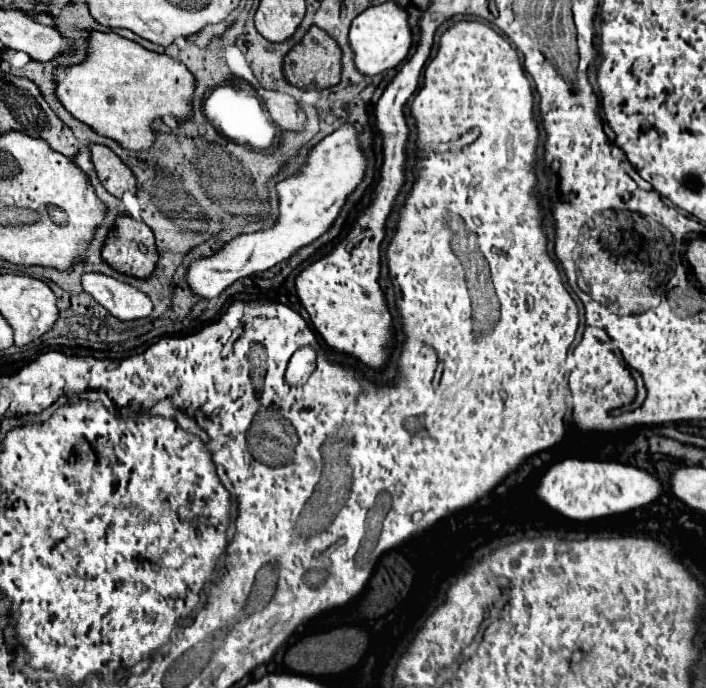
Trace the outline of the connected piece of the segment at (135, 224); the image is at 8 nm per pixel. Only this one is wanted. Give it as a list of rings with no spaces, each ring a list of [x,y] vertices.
[[[119,217],[117,227],[109,233],[105,245],[103,245],[103,259],[119,273],[137,277],[137,279],[147,279],[153,273],[153,267],[157,265],[157,249],[155,249],[155,237],[153,231],[143,223],[133,217]]]

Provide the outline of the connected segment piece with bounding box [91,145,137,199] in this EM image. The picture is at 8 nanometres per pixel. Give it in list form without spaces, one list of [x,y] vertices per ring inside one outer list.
[[[91,145],[91,161],[95,165],[97,177],[103,187],[115,195],[123,197],[123,193],[137,193],[137,181],[131,169],[105,145]]]

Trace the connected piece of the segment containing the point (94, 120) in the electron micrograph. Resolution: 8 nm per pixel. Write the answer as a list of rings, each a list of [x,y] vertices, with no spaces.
[[[93,33],[89,59],[81,65],[61,69],[59,85],[57,85],[59,101],[75,119],[89,125],[97,135],[109,137],[117,141],[121,147],[131,149],[131,151],[145,151],[149,149],[149,145],[153,145],[157,121],[165,117],[187,121],[191,117],[193,93],[195,93],[195,77],[189,73],[189,69],[183,63],[163,53],[147,51],[139,43],[123,39],[117,33]]]

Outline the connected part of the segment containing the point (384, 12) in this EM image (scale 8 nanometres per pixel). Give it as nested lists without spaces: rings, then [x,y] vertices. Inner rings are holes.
[[[385,1],[369,7],[359,17],[355,17],[349,41],[355,51],[355,65],[363,75],[375,77],[387,69],[397,67],[409,53],[413,45],[413,29],[409,25],[409,13],[397,1]]]

